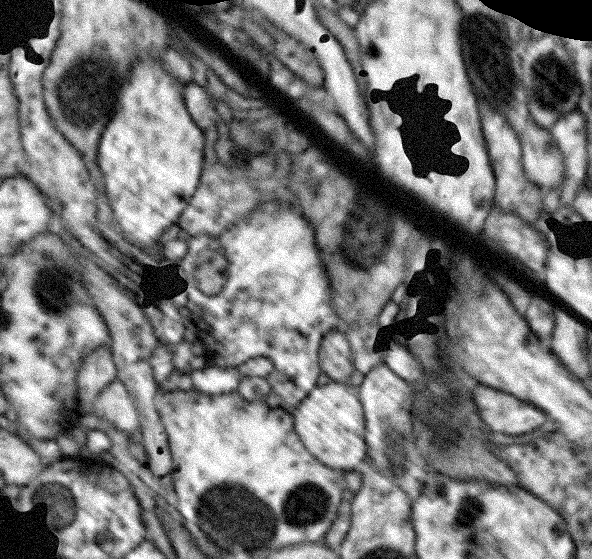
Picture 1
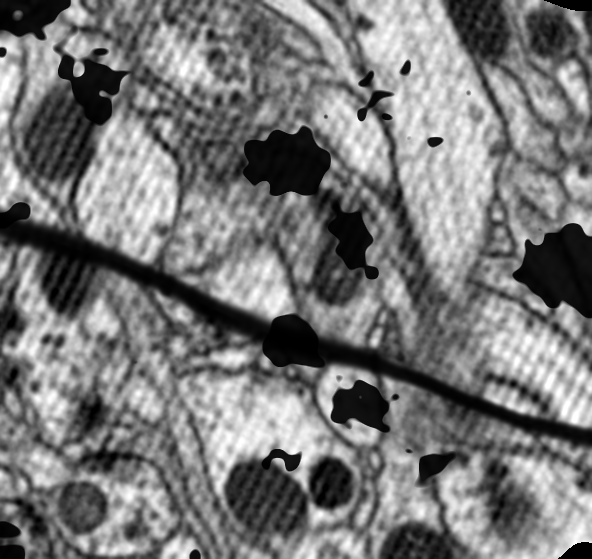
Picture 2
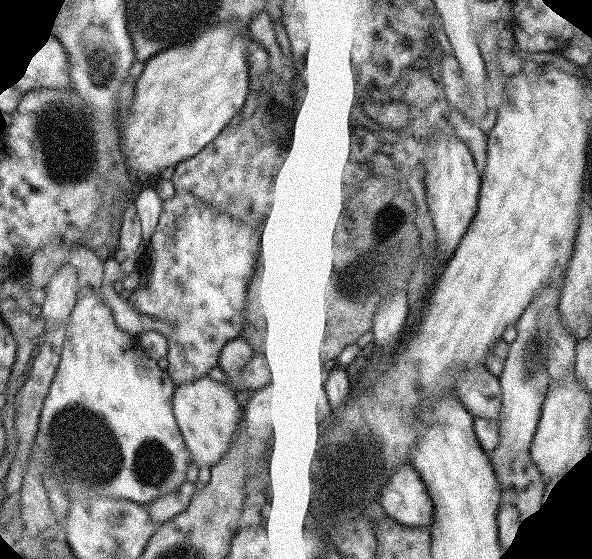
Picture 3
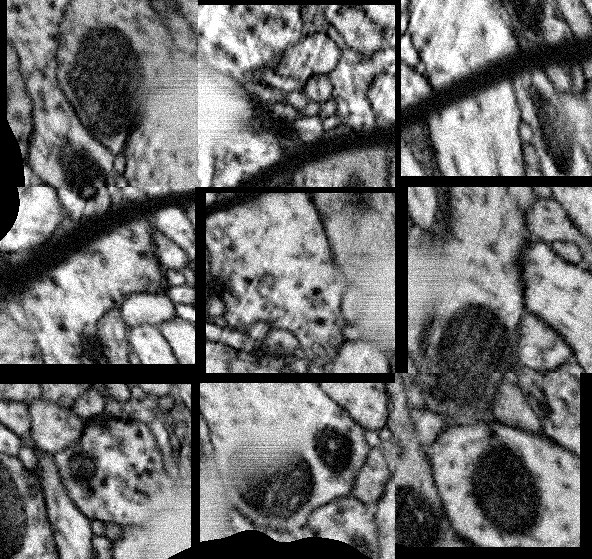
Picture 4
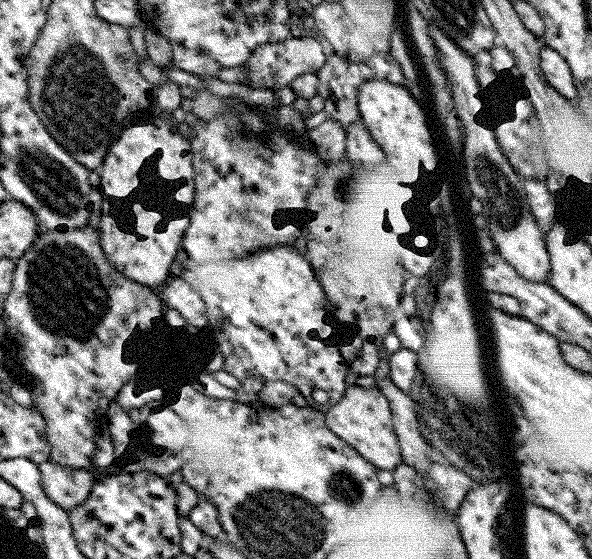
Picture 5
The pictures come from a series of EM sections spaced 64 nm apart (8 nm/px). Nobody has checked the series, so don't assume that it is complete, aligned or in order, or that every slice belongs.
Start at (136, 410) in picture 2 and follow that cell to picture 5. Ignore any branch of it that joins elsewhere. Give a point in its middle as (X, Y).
(167, 431)

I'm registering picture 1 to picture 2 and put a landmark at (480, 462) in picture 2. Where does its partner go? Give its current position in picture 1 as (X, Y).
(459, 496)

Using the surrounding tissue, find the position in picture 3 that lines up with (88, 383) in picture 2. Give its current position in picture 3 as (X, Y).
(32, 240)

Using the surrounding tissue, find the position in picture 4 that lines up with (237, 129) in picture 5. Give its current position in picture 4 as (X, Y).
(256, 124)

